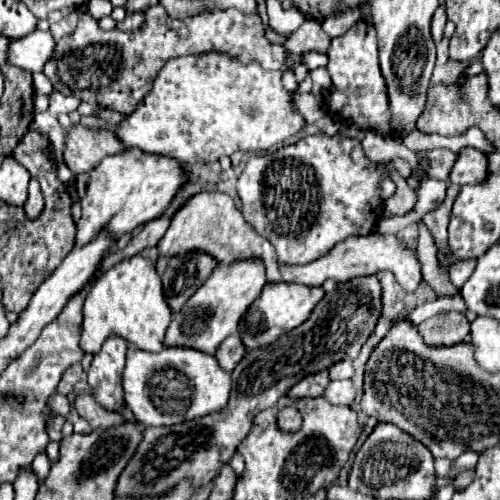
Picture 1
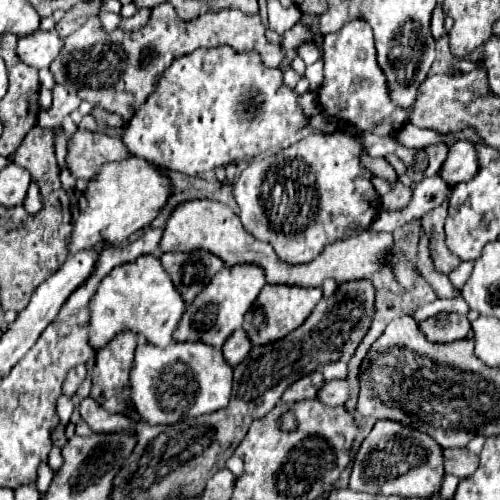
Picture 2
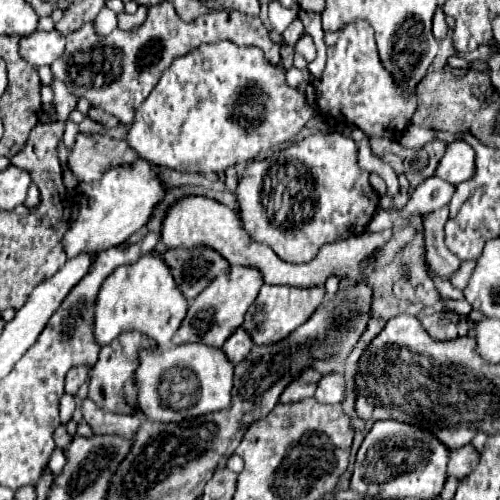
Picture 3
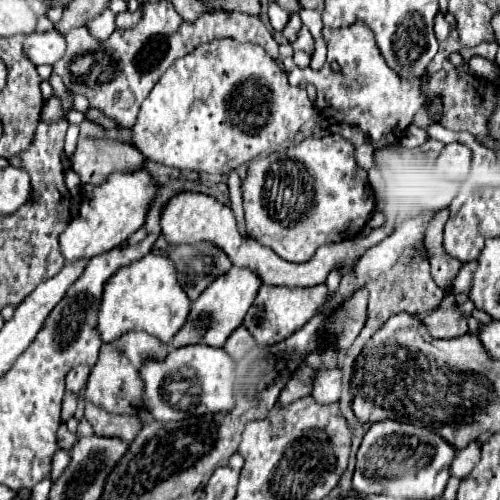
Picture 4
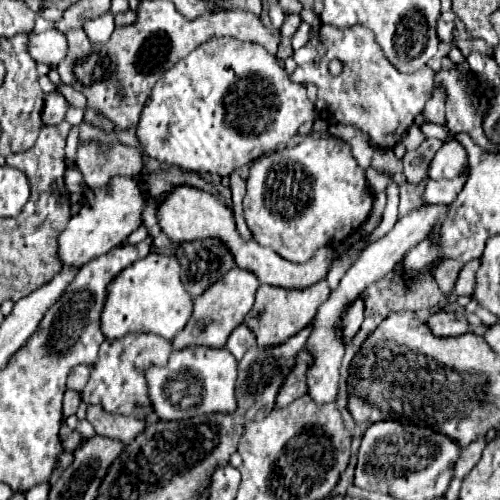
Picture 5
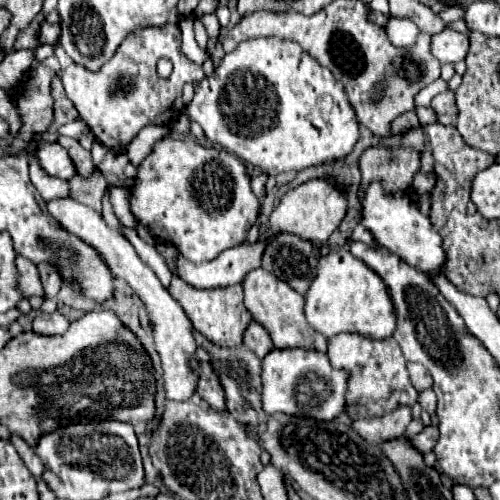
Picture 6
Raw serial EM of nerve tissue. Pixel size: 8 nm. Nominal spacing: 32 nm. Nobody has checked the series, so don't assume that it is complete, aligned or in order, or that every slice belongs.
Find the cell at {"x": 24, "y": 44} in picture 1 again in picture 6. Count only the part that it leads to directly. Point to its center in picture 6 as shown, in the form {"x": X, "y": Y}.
{"x": 450, "y": 46}

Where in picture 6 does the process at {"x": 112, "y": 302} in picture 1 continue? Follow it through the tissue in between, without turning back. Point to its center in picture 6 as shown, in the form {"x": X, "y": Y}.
{"x": 345, "y": 297}

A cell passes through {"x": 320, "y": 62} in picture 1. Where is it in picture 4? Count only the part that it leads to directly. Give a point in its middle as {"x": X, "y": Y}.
{"x": 304, "y": 41}

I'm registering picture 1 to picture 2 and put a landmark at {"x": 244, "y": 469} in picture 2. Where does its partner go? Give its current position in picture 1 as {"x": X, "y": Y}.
{"x": 248, "y": 465}

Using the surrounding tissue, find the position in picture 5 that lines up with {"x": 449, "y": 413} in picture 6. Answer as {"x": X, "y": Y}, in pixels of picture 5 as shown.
{"x": 50, "y": 413}

